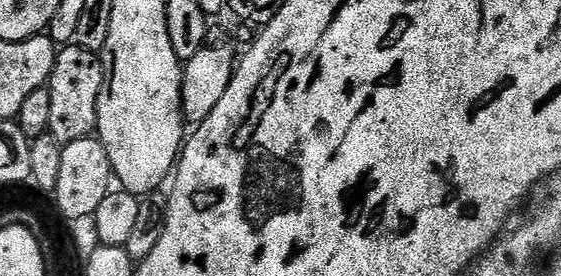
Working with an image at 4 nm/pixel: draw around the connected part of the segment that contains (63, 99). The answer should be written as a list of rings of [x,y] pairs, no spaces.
[[[74,43],[56,52],[49,82],[49,133],[64,146],[92,136],[98,130],[97,103],[103,86],[103,62],[100,54]]]

